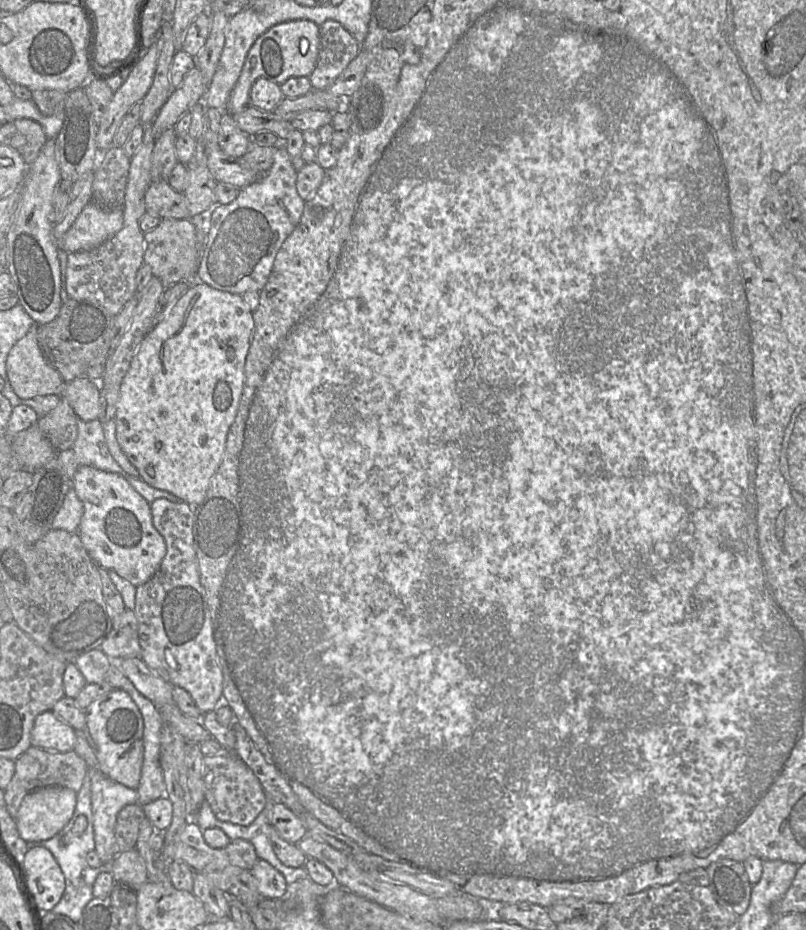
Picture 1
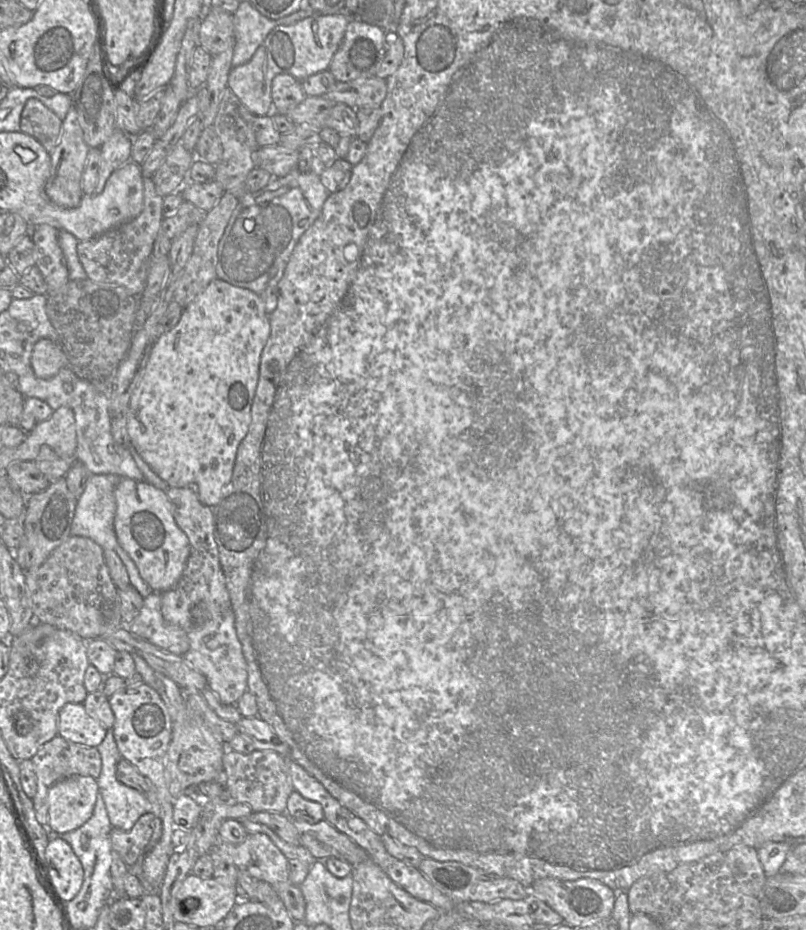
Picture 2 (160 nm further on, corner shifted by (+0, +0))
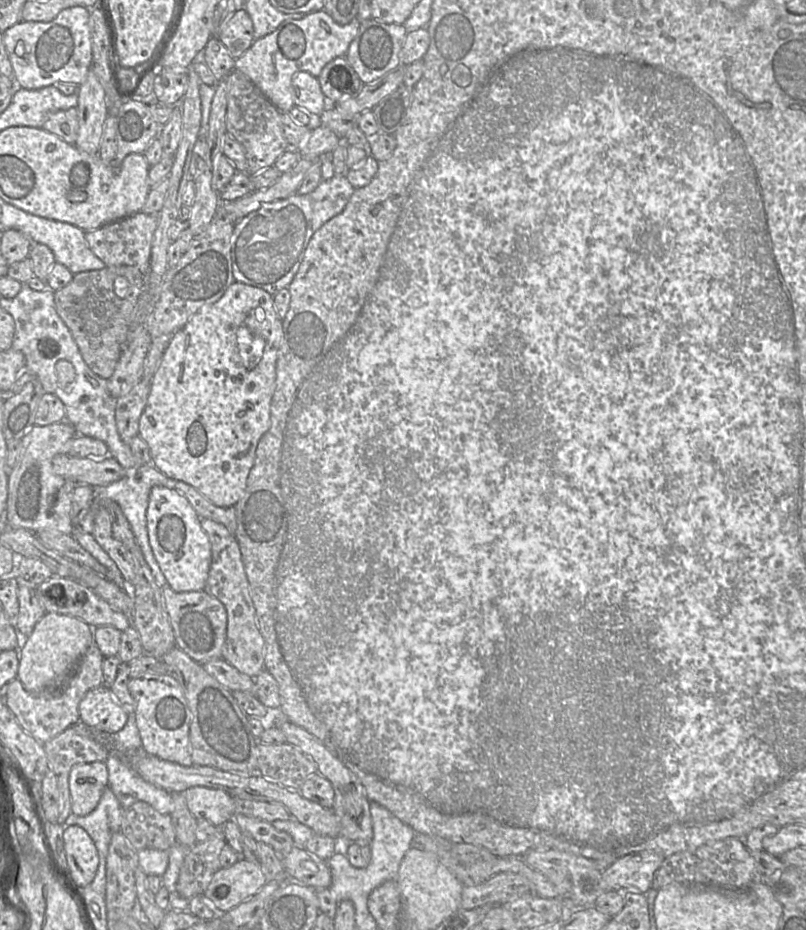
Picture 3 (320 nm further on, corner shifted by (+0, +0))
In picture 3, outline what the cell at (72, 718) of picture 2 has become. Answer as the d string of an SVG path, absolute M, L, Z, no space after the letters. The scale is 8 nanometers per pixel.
M101 684L91 689L79 704L80 722L88 727L115 733L126 724L126 712L109 685Z

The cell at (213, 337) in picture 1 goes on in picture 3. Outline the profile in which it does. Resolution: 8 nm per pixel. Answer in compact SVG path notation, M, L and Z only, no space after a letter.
M236 281L226 289L219 300L201 308L177 330L171 336L152 378L147 403L139 420L138 435L149 446L151 464L167 477L193 486L214 505L233 507L244 494L248 475L255 462L257 445L270 427L270 406L276 387L276 363L282 338L282 319L276 313L273 296L261 288Z

